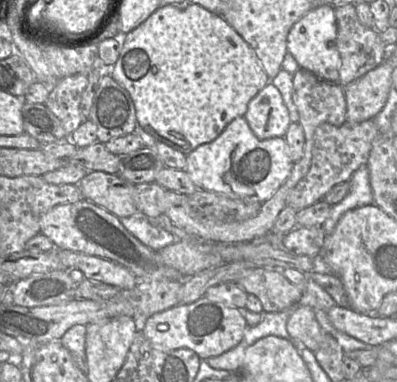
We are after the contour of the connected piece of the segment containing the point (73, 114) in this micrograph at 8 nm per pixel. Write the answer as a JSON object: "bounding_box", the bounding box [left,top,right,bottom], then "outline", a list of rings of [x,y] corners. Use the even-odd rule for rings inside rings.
{"bounding_box":[45,74,87,138],"outline":[[[74,74],[50,86],[45,105],[60,120],[69,138],[85,120],[79,105],[87,84],[87,76]]]}

